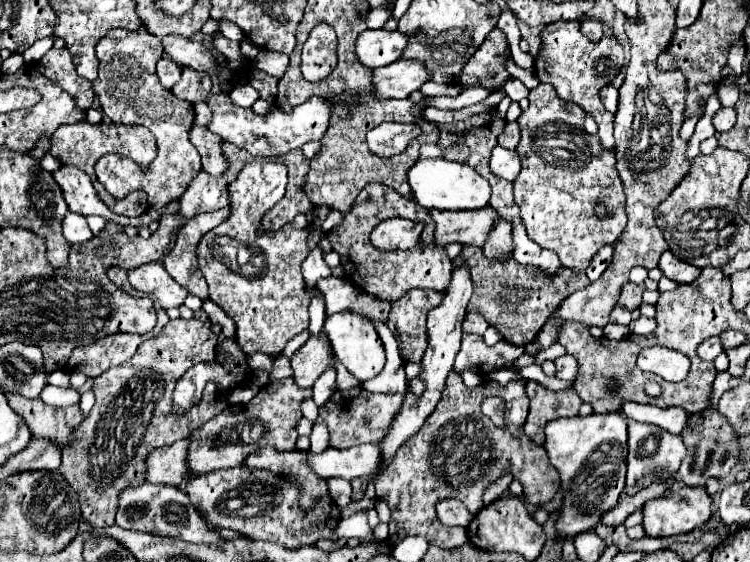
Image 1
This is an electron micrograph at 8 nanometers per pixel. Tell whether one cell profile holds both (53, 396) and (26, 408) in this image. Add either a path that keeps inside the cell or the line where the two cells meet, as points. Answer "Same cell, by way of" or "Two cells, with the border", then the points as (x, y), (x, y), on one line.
Two cells, with the border (40, 397), (43, 399), (45, 404), (49, 404), (53, 408), (73, 406), (75, 404), (79, 405)

